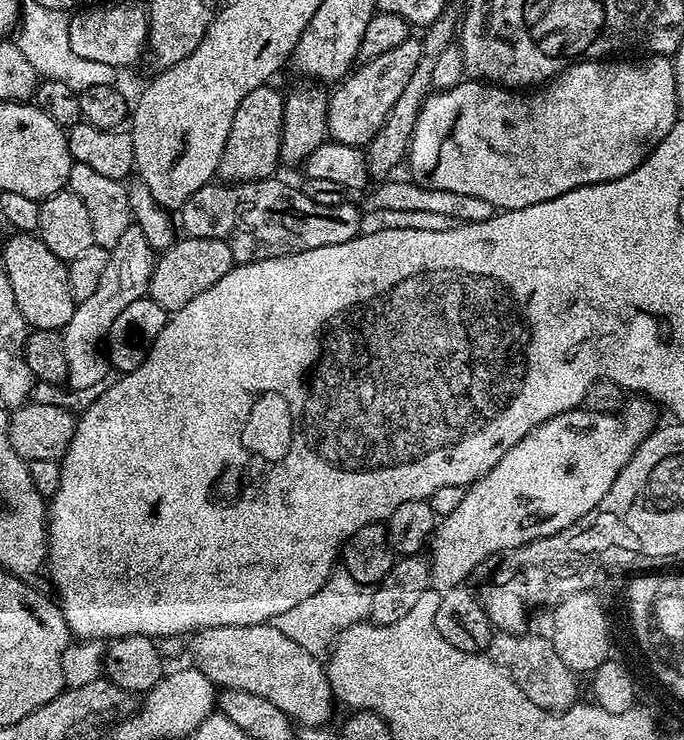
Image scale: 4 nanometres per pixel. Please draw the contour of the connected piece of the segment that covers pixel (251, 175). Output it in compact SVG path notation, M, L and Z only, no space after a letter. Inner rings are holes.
M271 85L256 87L246 95L234 112L234 121L227 134L226 146L223 147L217 177L223 183L240 183L242 181L269 179L279 165L279 144L281 142L281 127L283 126L284 99L282 92L272 89Z

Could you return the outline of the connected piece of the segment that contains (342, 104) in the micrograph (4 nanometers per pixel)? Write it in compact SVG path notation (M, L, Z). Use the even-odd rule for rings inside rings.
M409 38L402 44L399 44L390 52L386 52L380 56L376 56L372 60L363 61L358 67L355 67L337 85L335 91L332 90L328 100L327 110L327 135L337 144L354 145L356 147L365 147L372 140L374 134L381 129L385 122L386 115L397 102L399 95L402 94L403 87L410 82L410 74L414 74L414 70L418 66L418 62L422 58L422 46L420 40Z

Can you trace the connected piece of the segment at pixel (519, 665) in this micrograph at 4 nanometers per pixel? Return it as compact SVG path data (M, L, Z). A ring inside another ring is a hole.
M496 632L488 644L486 654L513 680L518 690L522 690L522 694L526 694L526 698L534 702L534 706L542 706L542 710L547 712L565 712L567 708L574 707L579 697L576 695L580 692L576 685L577 673L570 671L566 662L558 658L558 650L554 650L547 635L528 635Z

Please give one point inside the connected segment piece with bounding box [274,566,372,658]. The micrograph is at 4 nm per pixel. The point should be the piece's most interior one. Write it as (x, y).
(315, 623)

